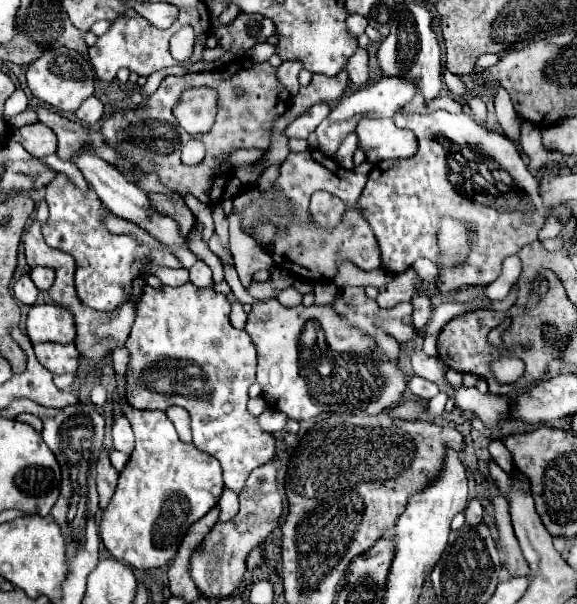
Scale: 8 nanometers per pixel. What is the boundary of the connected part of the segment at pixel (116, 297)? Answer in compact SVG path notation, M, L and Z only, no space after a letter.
M64 173L46 187L46 201L50 207L48 221L42 225L42 235L48 247L66 251L76 261L76 293L78 299L94 311L114 311L118 305L132 299L132 283L148 275L146 265L180 269L180 261L168 249L148 249L132 235L110 233L104 225L106 207L94 191L80 191Z

